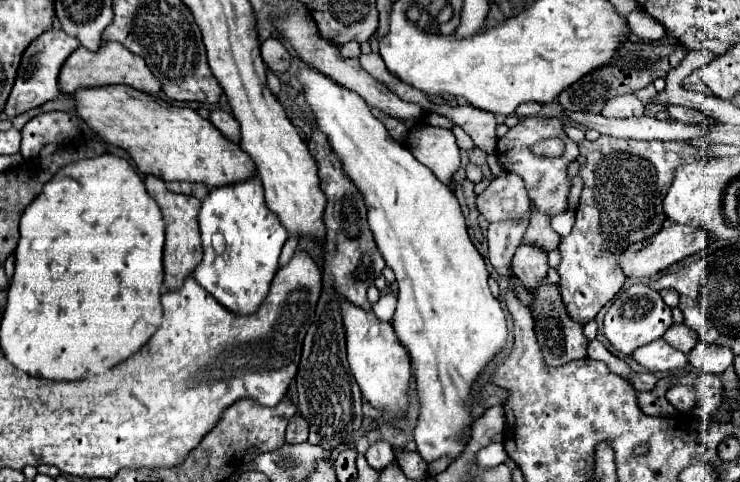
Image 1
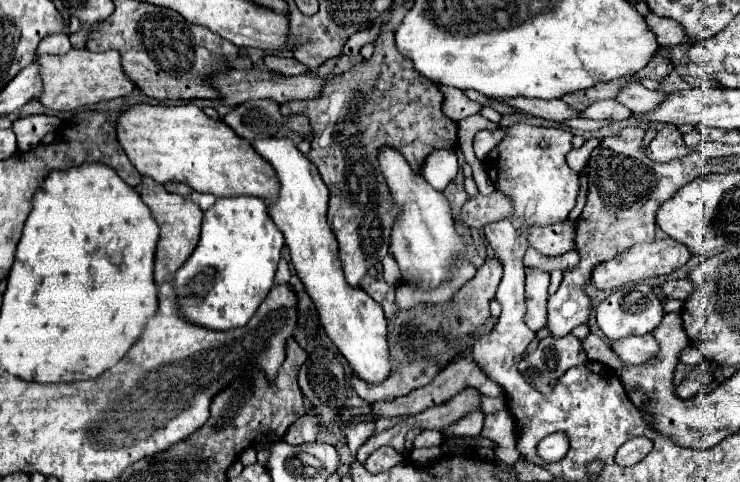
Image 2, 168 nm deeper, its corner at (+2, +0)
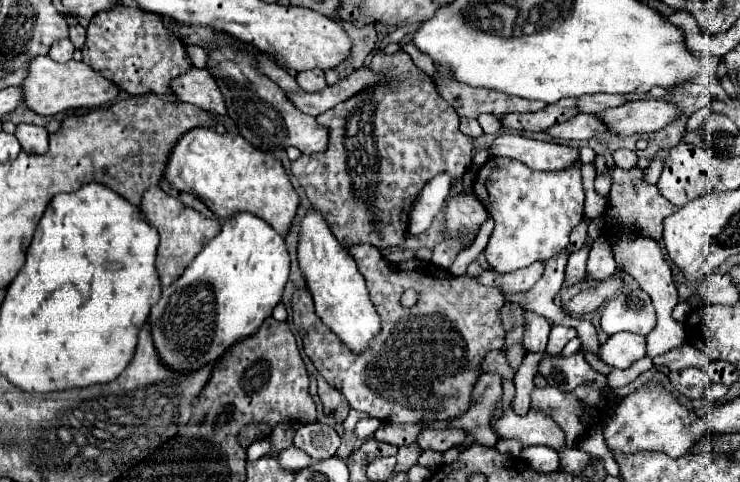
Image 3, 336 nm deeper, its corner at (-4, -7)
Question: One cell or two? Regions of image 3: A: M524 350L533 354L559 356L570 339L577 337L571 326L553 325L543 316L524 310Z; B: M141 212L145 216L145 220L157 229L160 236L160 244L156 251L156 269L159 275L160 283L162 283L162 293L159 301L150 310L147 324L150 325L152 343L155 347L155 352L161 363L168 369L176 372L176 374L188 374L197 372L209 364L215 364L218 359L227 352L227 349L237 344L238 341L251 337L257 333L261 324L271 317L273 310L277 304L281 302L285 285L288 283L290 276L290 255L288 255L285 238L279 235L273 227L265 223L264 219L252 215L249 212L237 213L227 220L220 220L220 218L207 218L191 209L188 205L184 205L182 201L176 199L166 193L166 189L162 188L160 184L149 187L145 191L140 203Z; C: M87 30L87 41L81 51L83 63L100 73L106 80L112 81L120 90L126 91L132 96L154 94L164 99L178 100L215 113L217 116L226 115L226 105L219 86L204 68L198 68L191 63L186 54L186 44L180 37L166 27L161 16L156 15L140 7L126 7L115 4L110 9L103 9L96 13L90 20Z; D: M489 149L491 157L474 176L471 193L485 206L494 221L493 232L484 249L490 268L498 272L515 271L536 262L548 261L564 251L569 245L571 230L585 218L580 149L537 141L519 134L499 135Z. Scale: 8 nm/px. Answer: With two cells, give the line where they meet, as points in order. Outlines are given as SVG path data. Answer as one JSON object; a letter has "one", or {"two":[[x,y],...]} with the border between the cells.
{"A":{"two":[[553,325],[547,336],[546,353]]},"B":{"two":[[223,221],[218,233],[186,265],[182,273],[173,282],[163,287]]},"C":{"two":[[193,65],[188,70],[175,76],[168,83],[168,87],[175,98]]},"D":{"two":[[491,156],[508,156],[520,160],[532,170],[558,171],[578,165]]}}

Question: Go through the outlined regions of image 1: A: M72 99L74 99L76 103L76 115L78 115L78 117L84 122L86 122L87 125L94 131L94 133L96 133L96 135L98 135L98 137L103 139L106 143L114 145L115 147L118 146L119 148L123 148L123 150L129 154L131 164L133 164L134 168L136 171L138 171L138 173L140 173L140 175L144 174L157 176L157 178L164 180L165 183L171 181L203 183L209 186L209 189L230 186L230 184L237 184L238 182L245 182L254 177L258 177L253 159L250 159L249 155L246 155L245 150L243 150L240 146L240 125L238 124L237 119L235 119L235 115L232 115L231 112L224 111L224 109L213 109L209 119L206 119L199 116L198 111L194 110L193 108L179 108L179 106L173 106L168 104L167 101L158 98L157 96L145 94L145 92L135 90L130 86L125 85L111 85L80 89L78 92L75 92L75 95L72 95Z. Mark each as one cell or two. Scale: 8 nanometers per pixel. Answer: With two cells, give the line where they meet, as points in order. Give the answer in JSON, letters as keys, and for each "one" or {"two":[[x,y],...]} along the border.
{"A":{"two":[[209,119],[227,137],[239,143]]}}

